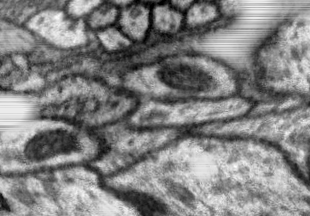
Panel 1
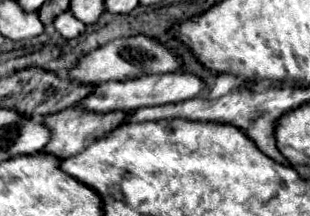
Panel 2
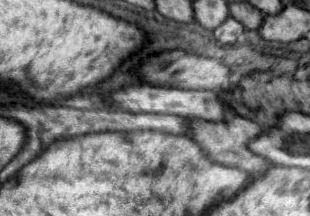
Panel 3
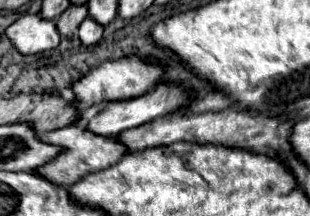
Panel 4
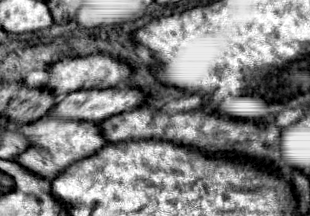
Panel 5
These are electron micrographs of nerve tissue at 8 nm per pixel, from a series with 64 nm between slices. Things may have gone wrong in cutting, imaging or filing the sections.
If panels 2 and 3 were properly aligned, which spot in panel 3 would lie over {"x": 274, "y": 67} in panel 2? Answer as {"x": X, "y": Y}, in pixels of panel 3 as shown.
{"x": 13, "y": 80}

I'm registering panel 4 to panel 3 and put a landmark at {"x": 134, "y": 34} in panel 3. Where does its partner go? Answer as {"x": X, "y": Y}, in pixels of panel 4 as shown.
{"x": 183, "y": 28}

